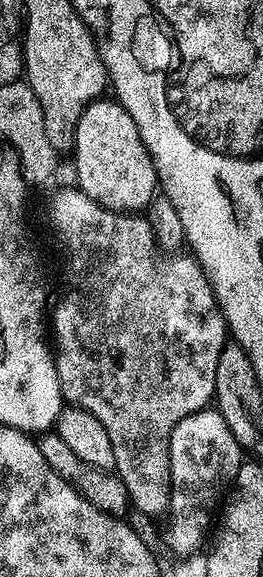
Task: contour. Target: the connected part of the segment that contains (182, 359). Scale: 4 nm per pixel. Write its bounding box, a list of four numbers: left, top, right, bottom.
[49,185,230,517]

